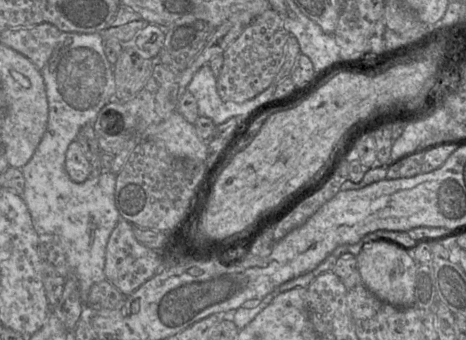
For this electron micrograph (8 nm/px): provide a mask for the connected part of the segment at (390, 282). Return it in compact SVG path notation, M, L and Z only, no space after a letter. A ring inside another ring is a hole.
M381 239L365 244L357 256L357 269L363 285L378 299L395 307L412 307L416 285L417 262L408 252Z

